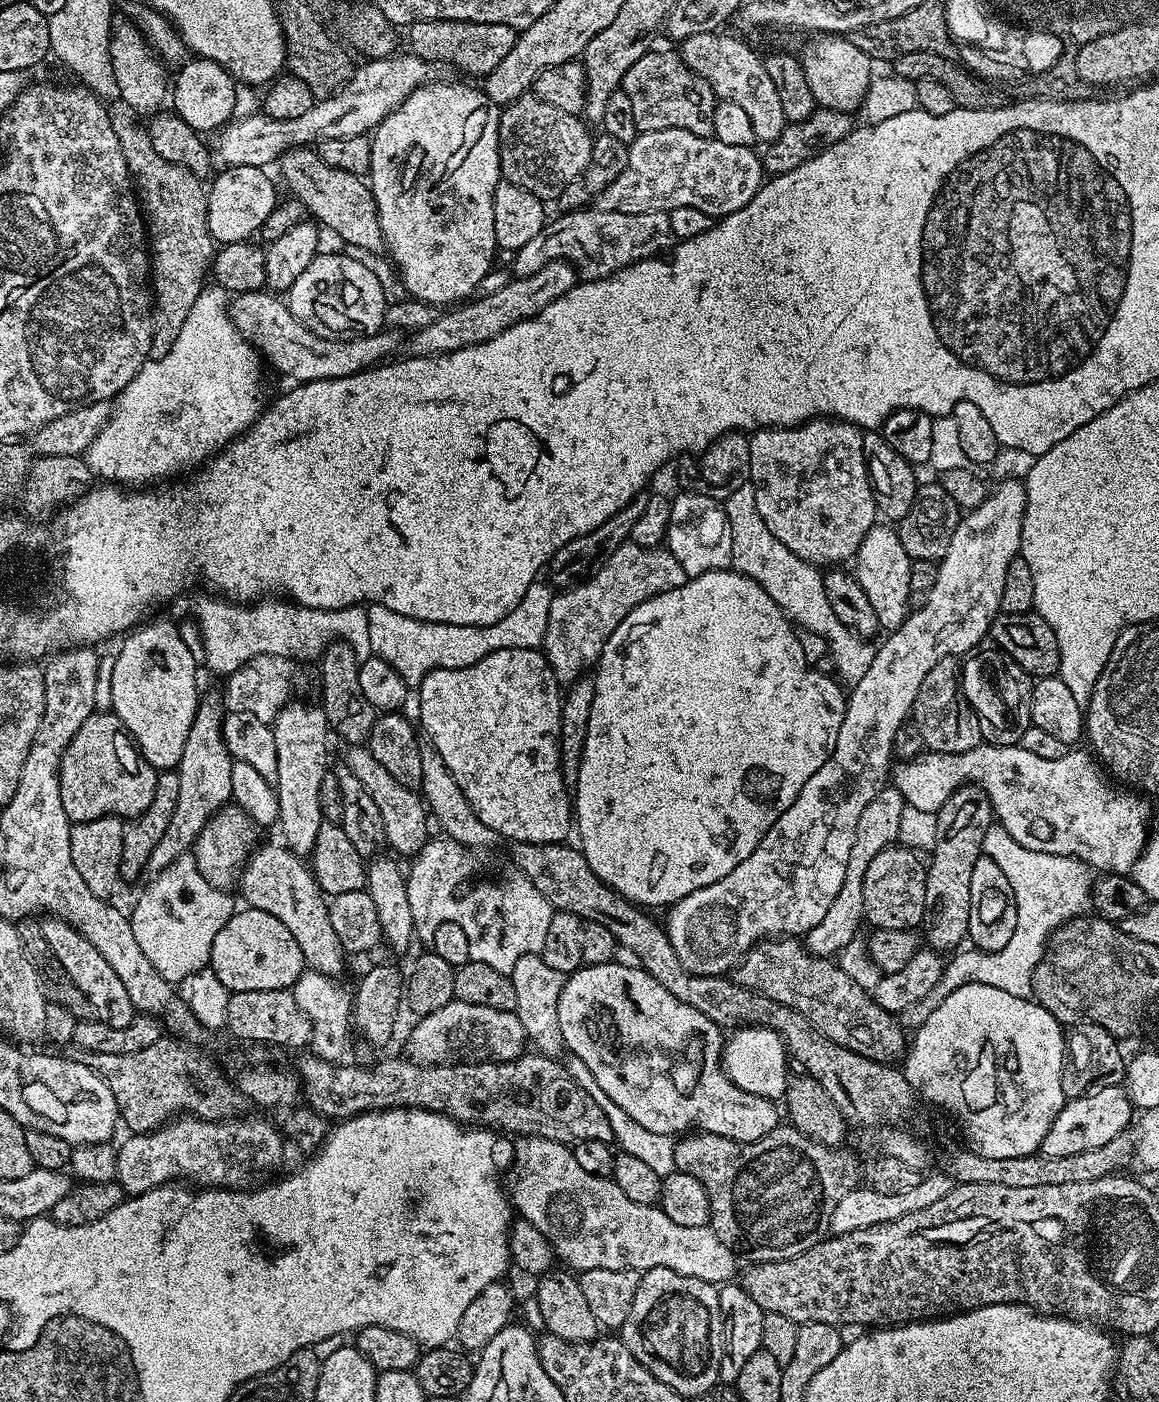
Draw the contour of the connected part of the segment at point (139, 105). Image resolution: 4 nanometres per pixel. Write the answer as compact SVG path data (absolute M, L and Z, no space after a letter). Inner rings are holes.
M120 15L113 19L110 62L114 62L114 78L118 81L120 100L125 109L131 110L137 117L148 118L165 107L170 92L170 76L164 73L165 65L140 31L135 19L128 17L127 20Z

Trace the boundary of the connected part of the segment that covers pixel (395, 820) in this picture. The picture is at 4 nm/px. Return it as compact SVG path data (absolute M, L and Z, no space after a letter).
M352 746L347 750L349 752L345 754L343 763L354 774L354 778L358 778L358 782L362 782L362 786L366 786L370 798L374 798L374 802L378 805L378 814L382 814L382 826L387 847L392 847L391 851L397 857L415 857L416 853L421 852L430 839L430 833L428 833L430 813L419 791L402 786L402 782L397 782L378 763L378 758L374 758L374 754L367 746Z

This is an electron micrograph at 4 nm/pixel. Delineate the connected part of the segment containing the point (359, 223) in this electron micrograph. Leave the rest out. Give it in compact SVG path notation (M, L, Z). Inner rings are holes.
M312 146L291 148L280 157L279 168L289 190L292 191L289 193L304 203L309 217L317 216L312 218L319 221L325 229L328 227L330 231L337 232L346 243L353 244L364 252L385 251L384 235L380 229L372 189L361 177L346 170L338 170L334 166L326 166L326 162L320 160L319 151Z

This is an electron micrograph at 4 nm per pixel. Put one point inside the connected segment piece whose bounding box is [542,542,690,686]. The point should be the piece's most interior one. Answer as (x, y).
(581, 619)

